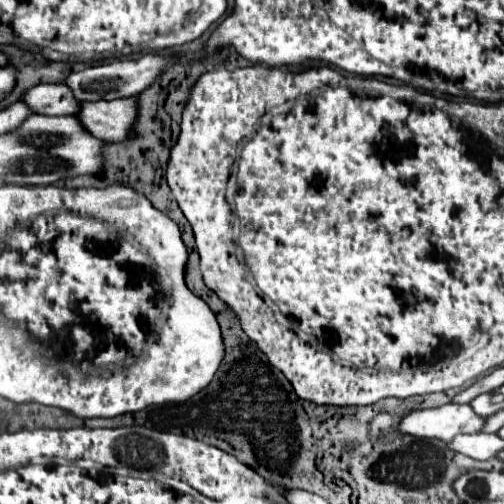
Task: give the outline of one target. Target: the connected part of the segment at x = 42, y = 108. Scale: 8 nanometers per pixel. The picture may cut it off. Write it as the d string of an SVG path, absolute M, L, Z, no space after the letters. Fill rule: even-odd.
M60 83L36 85L28 89L20 101L36 115L72 115L76 109L80 109L80 103L72 97L70 89Z

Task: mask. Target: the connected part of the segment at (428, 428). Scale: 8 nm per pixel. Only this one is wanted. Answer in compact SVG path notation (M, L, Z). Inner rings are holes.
M442 405L434 409L416 409L400 419L398 433L416 439L440 439L444 443L460 433L476 433L484 425L482 417L472 413L470 405Z

